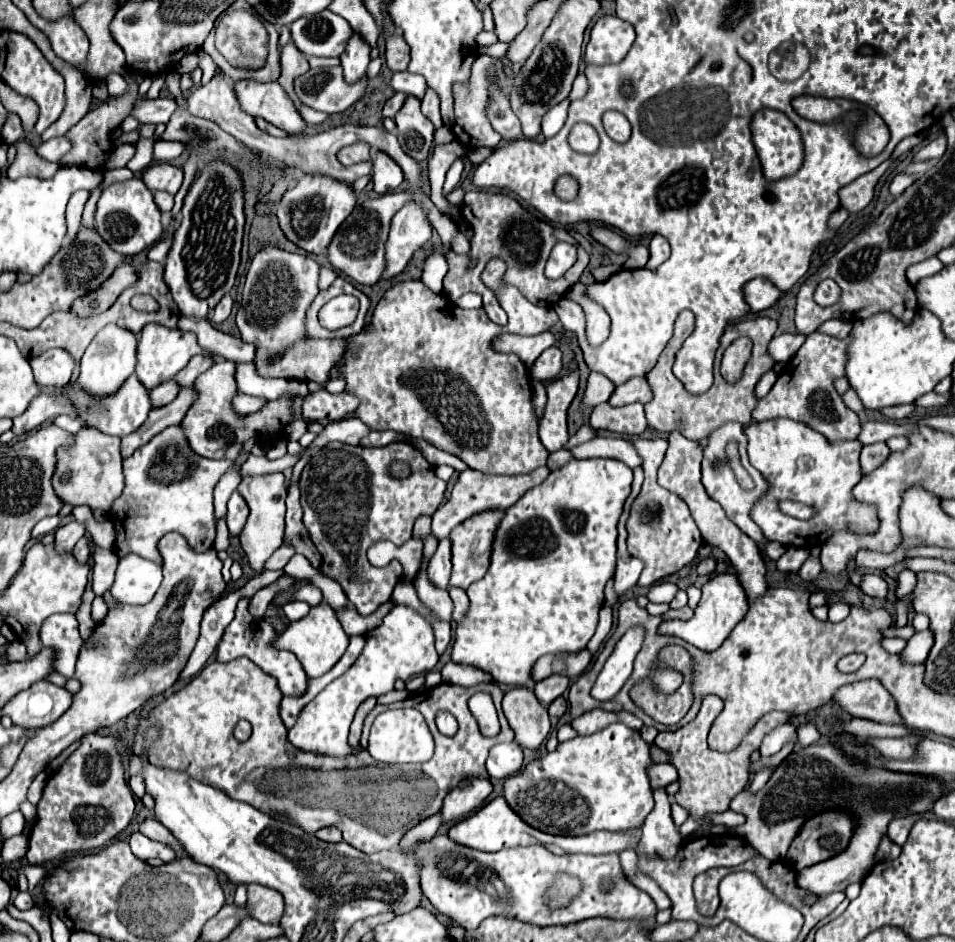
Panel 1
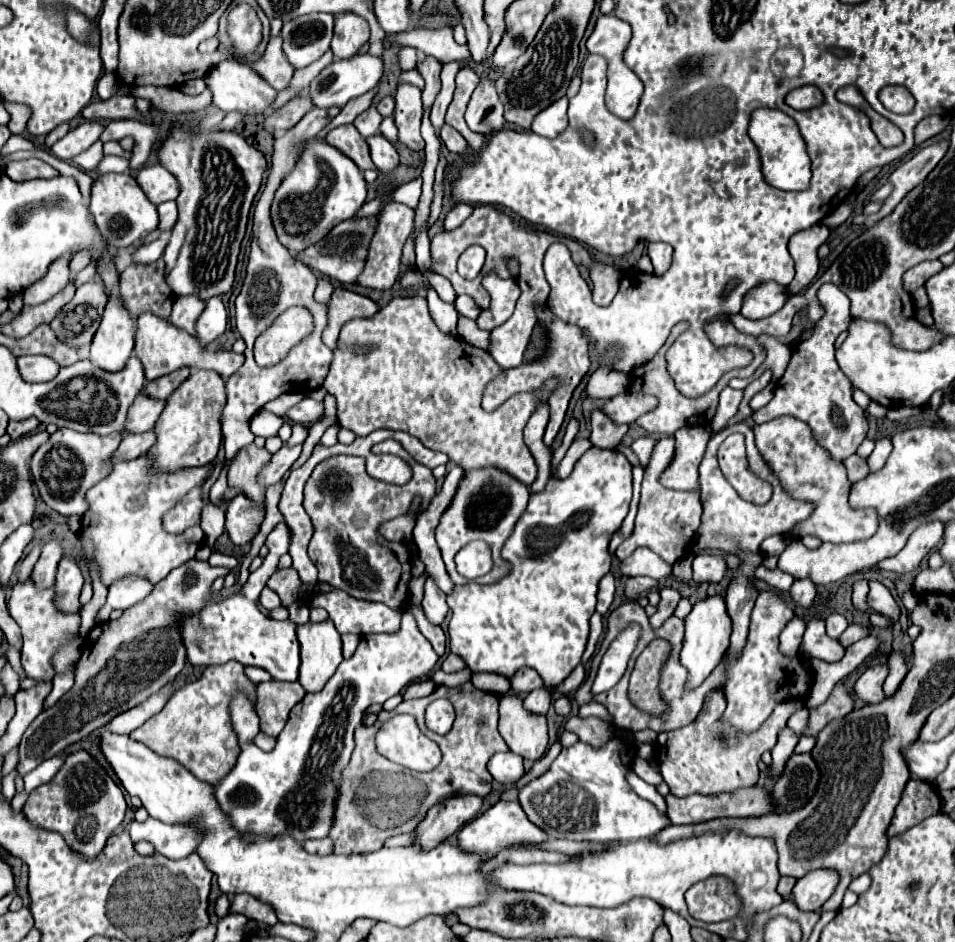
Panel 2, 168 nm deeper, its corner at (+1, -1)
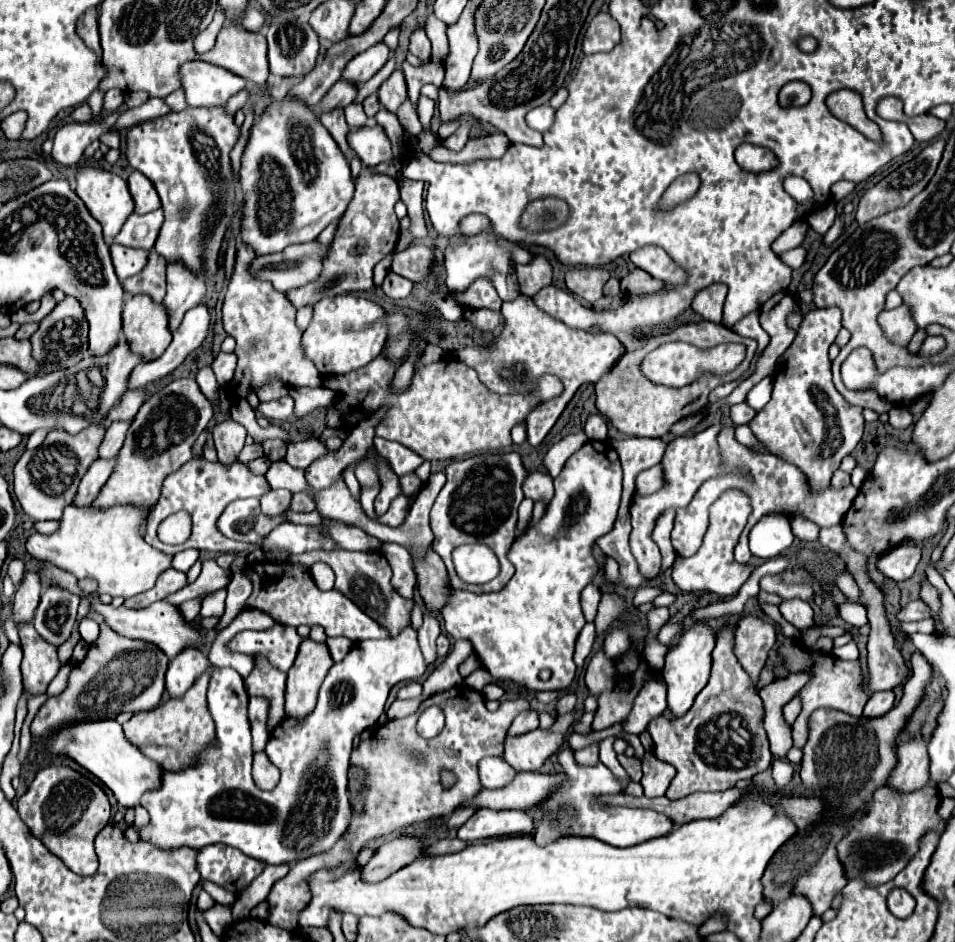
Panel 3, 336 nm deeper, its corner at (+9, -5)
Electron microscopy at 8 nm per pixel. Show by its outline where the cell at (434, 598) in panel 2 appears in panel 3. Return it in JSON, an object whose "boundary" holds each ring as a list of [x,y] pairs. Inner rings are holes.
{"boundary":[[[426,612],[424,614],[424,624],[418,630],[418,642],[420,642],[420,650],[424,654],[426,666],[430,666],[438,660],[438,654],[436,654],[436,638],[438,636],[440,636],[440,624],[434,618],[434,614]]]}

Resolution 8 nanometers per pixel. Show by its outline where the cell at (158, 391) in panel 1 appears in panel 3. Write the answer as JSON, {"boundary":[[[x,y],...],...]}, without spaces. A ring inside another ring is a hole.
{"boundary":[[[114,422],[108,430],[106,430],[106,436],[100,444],[100,458],[108,460],[108,458],[114,458],[118,454],[118,450],[122,448],[124,444],[124,438],[126,438],[126,430],[130,428],[130,422]]]}

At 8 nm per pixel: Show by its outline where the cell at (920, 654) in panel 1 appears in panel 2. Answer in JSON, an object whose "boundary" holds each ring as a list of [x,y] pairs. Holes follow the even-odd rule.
{"boundary":[[[892,650],[888,654],[888,678],[884,682],[884,692],[886,696],[892,696],[900,682],[904,680],[904,676],[908,674],[908,656],[902,652],[902,650]]]}

